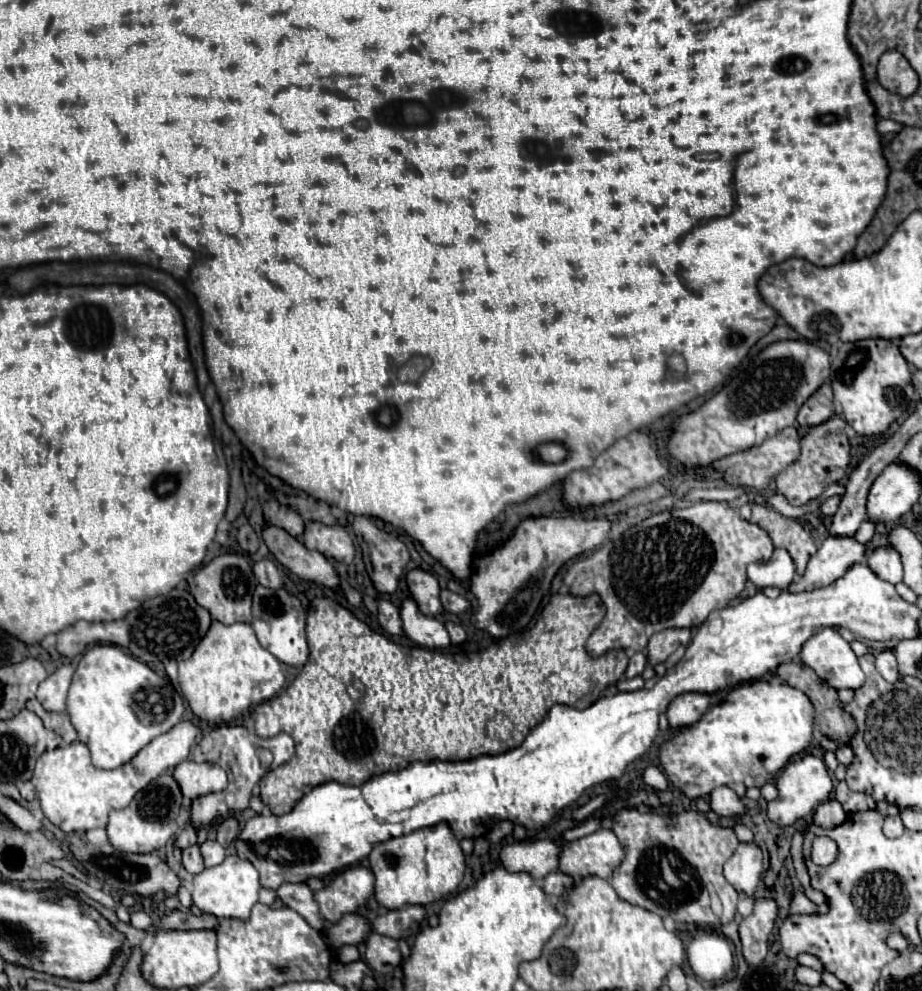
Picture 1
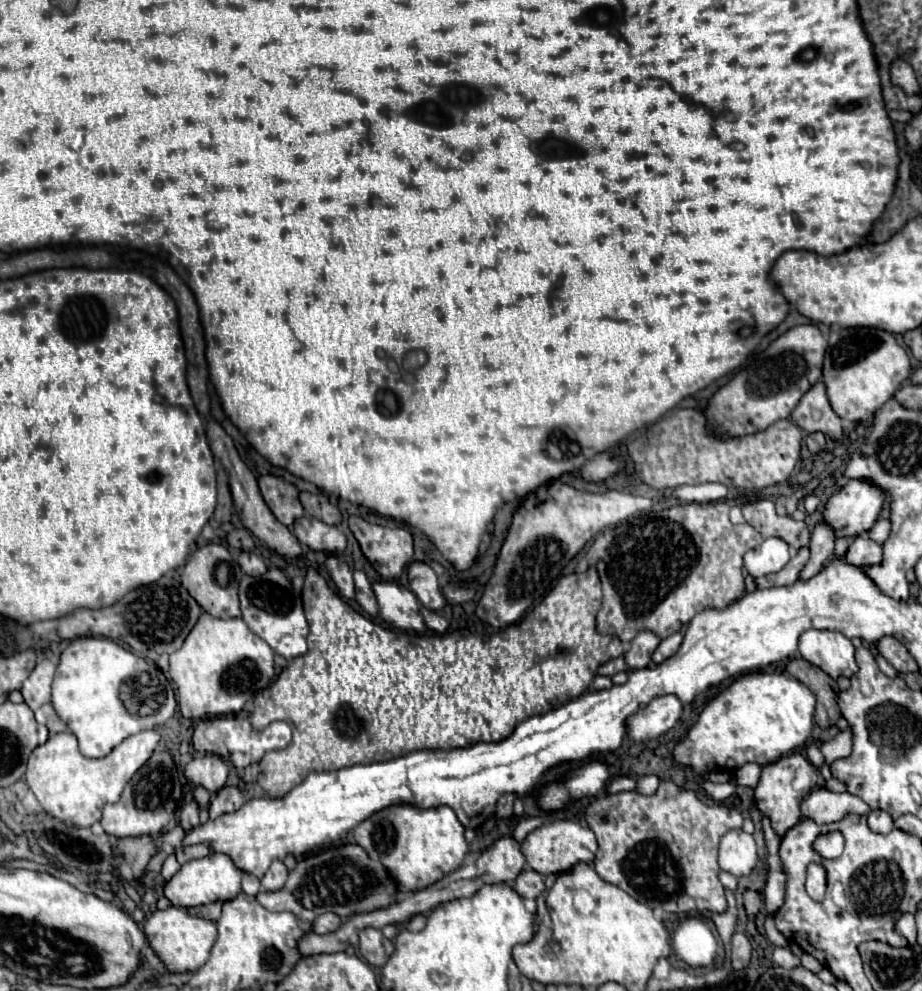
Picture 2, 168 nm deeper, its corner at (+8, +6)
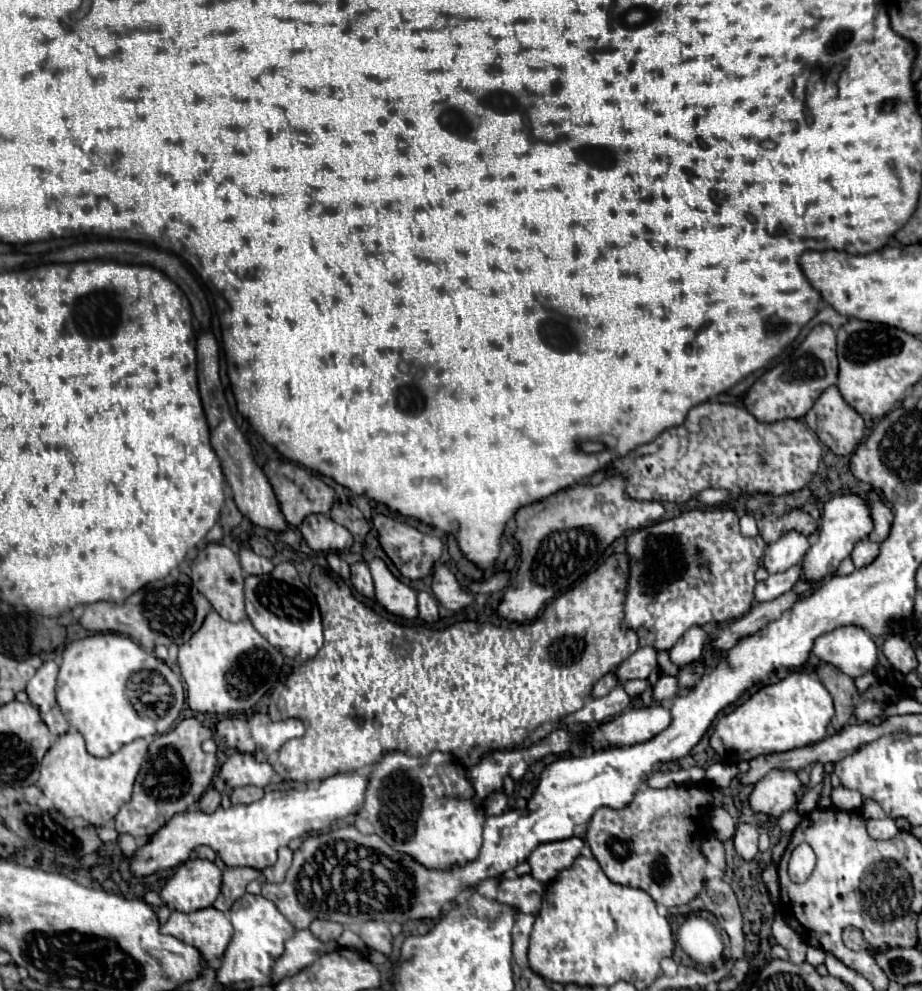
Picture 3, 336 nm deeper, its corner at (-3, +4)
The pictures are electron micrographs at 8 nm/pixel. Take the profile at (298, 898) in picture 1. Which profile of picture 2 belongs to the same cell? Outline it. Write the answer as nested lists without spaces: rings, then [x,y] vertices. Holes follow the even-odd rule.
[[[273,860],[269,870],[265,872],[265,876],[261,878],[261,888],[263,890],[277,890],[277,888],[283,888],[285,880],[287,880],[285,864],[281,860]]]

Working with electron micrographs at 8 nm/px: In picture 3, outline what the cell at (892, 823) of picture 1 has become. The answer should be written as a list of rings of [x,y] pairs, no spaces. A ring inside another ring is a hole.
[[[884,818],[884,820],[868,820],[868,834],[874,838],[874,840],[888,840],[888,838],[894,838],[900,828],[896,826],[896,822],[892,818]]]

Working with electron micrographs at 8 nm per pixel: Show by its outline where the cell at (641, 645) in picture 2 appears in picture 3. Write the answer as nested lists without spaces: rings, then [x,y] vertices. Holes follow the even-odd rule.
[[[640,646],[628,660],[624,660],[616,668],[616,676],[622,682],[632,680],[632,678],[648,678],[656,668],[658,668],[658,664],[656,664],[654,646]]]

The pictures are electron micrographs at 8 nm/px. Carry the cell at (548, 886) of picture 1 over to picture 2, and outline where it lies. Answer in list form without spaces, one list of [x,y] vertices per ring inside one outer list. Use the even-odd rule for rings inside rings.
[[[525,868],[525,870],[515,878],[513,888],[515,888],[515,892],[517,892],[521,898],[537,898],[537,896],[545,890],[543,876],[537,874],[537,872],[531,870],[531,868]]]

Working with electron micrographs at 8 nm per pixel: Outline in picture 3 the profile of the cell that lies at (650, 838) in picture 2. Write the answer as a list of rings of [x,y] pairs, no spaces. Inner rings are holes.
[[[644,784],[628,806],[620,810],[600,808],[590,820],[586,840],[612,882],[640,888],[666,908],[682,906],[692,902],[706,884],[702,870],[708,860],[702,854],[702,840],[708,832],[706,804],[712,802],[710,790],[702,786],[654,790]]]

